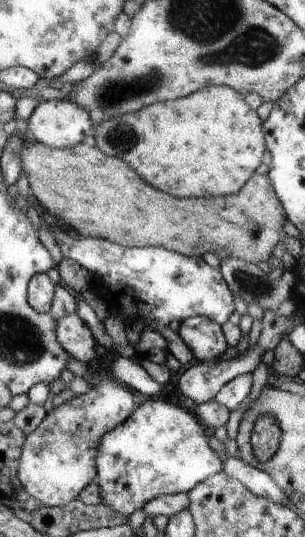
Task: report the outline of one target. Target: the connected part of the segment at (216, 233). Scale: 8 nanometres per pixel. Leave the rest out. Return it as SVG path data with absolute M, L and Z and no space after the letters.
M26 136L24 140L17 154L28 179L29 199L83 237L109 240L124 247L164 247L184 256L211 252L220 260L234 257L255 265L278 252L287 220L285 207L267 174L254 173L235 195L178 200L152 190L142 178L138 182L132 166L104 156L93 142L55 149L28 141Z

